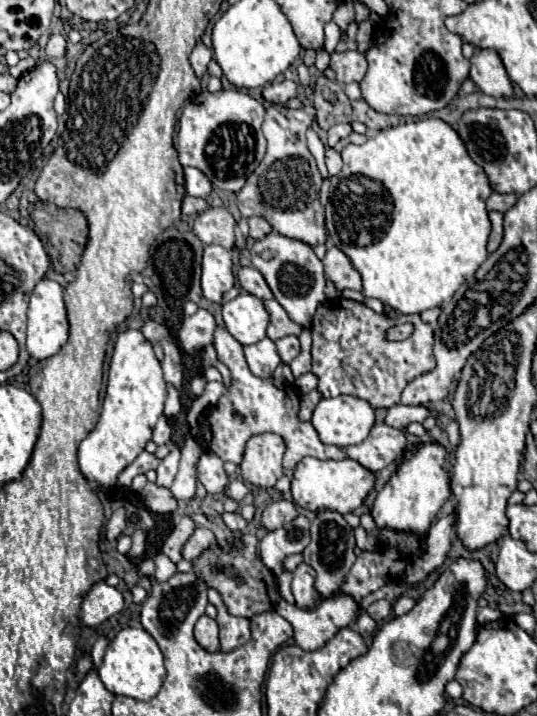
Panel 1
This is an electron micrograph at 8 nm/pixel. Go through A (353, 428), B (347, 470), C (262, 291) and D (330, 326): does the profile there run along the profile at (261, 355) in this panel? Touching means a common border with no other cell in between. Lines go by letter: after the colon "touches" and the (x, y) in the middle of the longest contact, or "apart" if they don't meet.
A: apart
B: apart
C: apart
D: apart

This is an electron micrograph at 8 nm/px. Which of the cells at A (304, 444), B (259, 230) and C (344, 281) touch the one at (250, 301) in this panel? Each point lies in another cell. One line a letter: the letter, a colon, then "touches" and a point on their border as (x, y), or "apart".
A: touches (233, 336)
B: apart
C: apart

